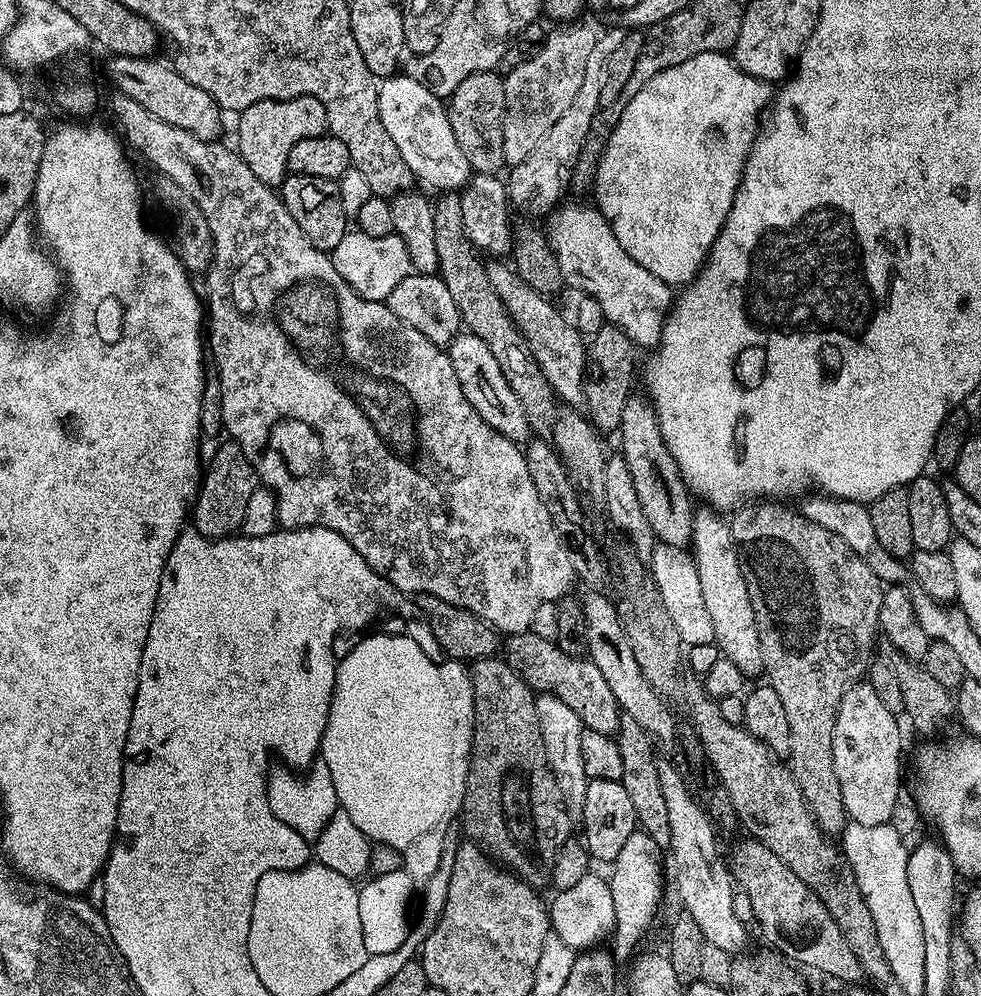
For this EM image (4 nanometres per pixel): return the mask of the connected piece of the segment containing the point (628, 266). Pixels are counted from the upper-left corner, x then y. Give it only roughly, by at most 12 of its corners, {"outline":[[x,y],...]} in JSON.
{"outline":[[598,208],[549,213],[565,287],[637,347],[660,342],[671,285],[630,258]]}

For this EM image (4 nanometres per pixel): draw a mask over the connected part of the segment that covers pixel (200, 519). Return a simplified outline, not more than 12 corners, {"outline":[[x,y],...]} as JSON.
{"outline":[[239,444],[207,465],[190,524],[208,540],[241,527],[258,477]]}

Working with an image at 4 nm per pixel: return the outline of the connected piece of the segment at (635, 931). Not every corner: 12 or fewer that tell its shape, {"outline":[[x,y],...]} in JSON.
{"outline":[[637,830],[608,881],[610,951],[627,963],[664,888],[662,846]]}

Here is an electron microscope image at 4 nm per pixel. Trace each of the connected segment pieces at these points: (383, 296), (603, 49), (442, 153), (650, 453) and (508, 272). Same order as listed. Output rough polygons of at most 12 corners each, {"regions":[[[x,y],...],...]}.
{"regions":[[[350,230],[330,255],[367,300],[414,272],[406,242]],[[597,39],[574,102],[506,176],[508,199],[533,217],[557,205],[601,111],[610,54]],[[423,79],[378,84],[378,118],[415,179],[472,177],[445,101]],[[647,395],[622,410],[618,452],[659,543],[692,543],[694,497]],[[487,265],[561,401],[585,391],[586,340],[516,273]]]}

